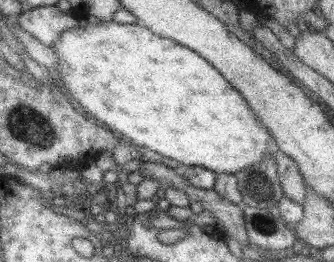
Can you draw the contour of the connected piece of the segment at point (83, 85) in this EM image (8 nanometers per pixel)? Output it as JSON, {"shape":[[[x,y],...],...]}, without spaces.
{"shape":[[[115,21],[100,22],[85,27],[73,27],[67,29],[63,33],[59,33],[59,37],[52,41],[50,49],[57,56],[57,72],[56,82],[62,89],[67,89],[67,93],[81,105],[81,111],[86,111],[94,117],[100,125],[116,131],[120,137],[133,142],[134,145],[146,147],[149,151],[155,151],[159,155],[168,157],[175,161],[175,164],[196,165],[207,168],[215,173],[232,173],[241,171],[249,166],[255,166],[263,158],[272,157],[277,151],[273,139],[269,136],[269,132],[263,128],[263,124],[257,120],[251,109],[247,107],[247,102],[241,97],[241,94],[227,80],[217,72],[205,59],[202,59],[197,53],[191,51],[187,47],[179,45],[176,41],[165,39],[148,31],[139,24],[115,23]]]}

